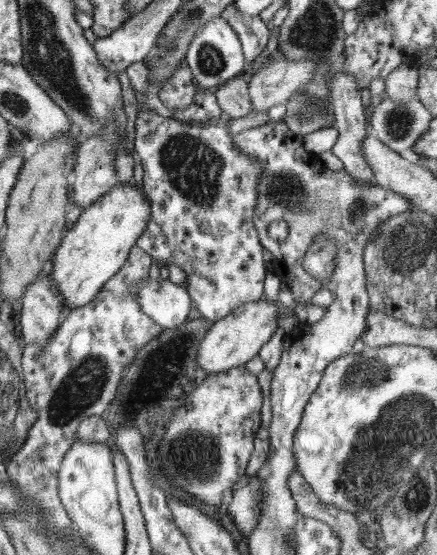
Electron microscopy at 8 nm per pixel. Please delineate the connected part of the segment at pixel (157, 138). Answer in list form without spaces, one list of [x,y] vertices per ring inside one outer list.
[[[141,114],[135,120],[135,143],[134,150],[138,154],[138,158],[142,162],[143,175],[143,192],[152,202],[152,216],[146,232],[142,234],[136,246],[141,248],[145,253],[149,254],[154,260],[161,260],[165,265],[175,264],[183,272],[185,272],[185,282],[187,283],[187,292],[191,295],[196,313],[202,318],[214,323],[224,317],[228,317],[233,310],[240,309],[243,305],[251,304],[251,302],[259,302],[261,294],[263,294],[263,280],[267,276],[265,272],[265,258],[263,258],[263,246],[259,242],[259,230],[255,223],[256,196],[258,195],[258,182],[262,174],[262,168],[256,158],[250,154],[241,152],[234,146],[234,137],[231,137],[223,126],[218,125],[190,125],[175,119],[169,118],[161,124],[157,124],[155,132],[147,134],[147,114]]]

